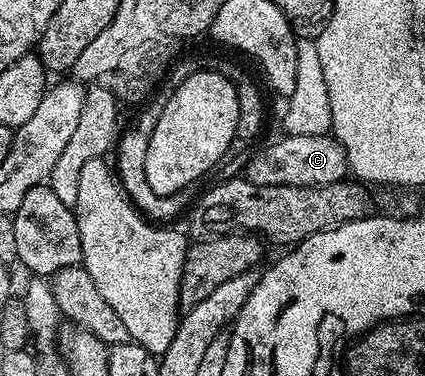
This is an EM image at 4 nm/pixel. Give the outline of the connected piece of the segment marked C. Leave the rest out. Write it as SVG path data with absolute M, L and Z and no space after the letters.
M332 133L319 136L281 136L278 142L261 150L243 170L244 177L256 186L326 186L346 181L349 157L343 144Z

